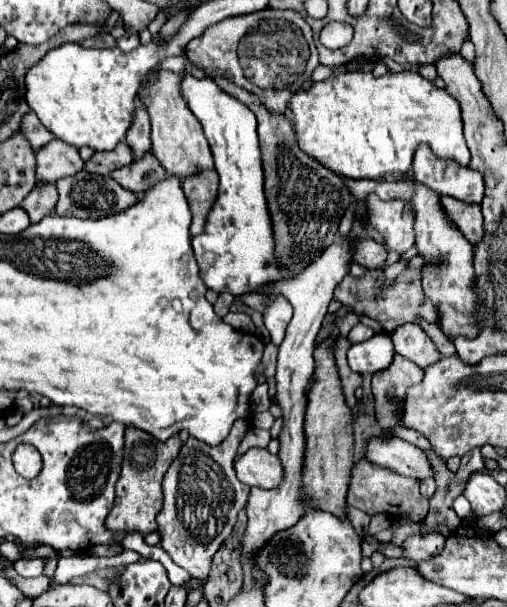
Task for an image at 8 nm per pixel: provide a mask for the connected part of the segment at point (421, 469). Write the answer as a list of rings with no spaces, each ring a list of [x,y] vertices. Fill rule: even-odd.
[[[372,436],[366,442],[364,456],[372,464],[398,472],[402,476],[410,476],[416,480],[432,476],[430,462],[426,460],[424,452],[396,436]]]

